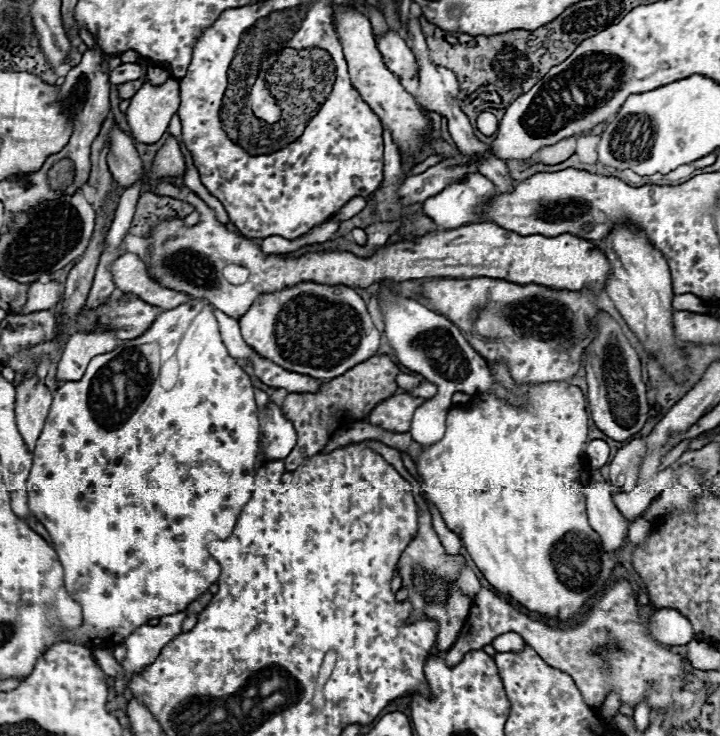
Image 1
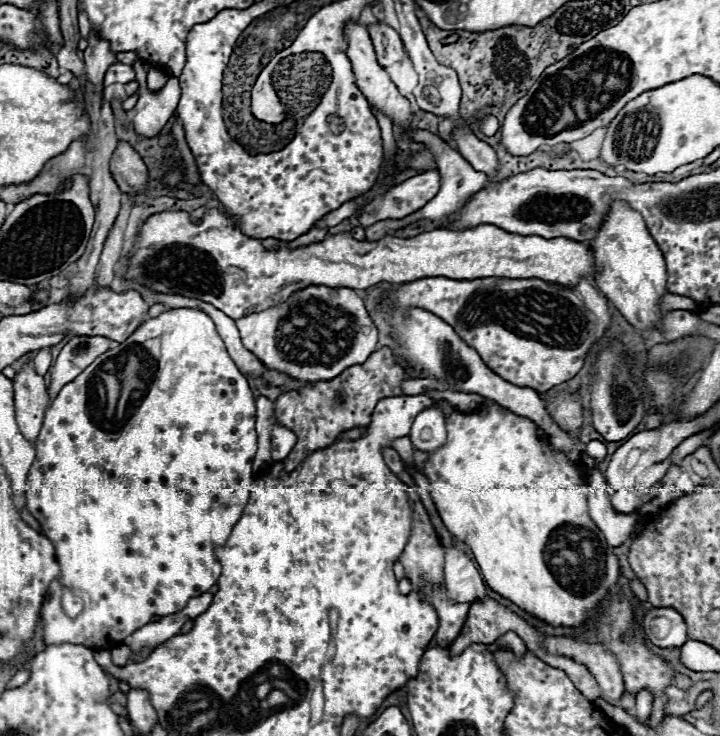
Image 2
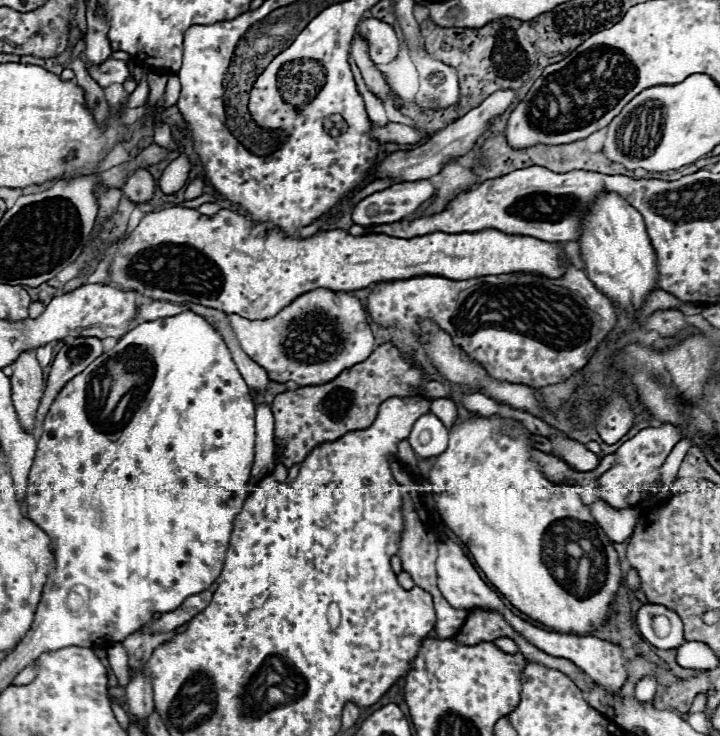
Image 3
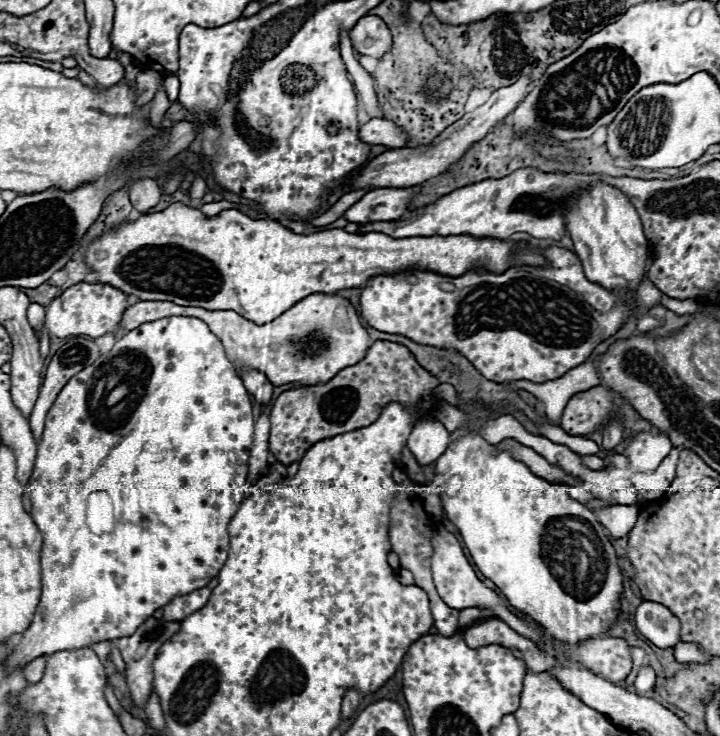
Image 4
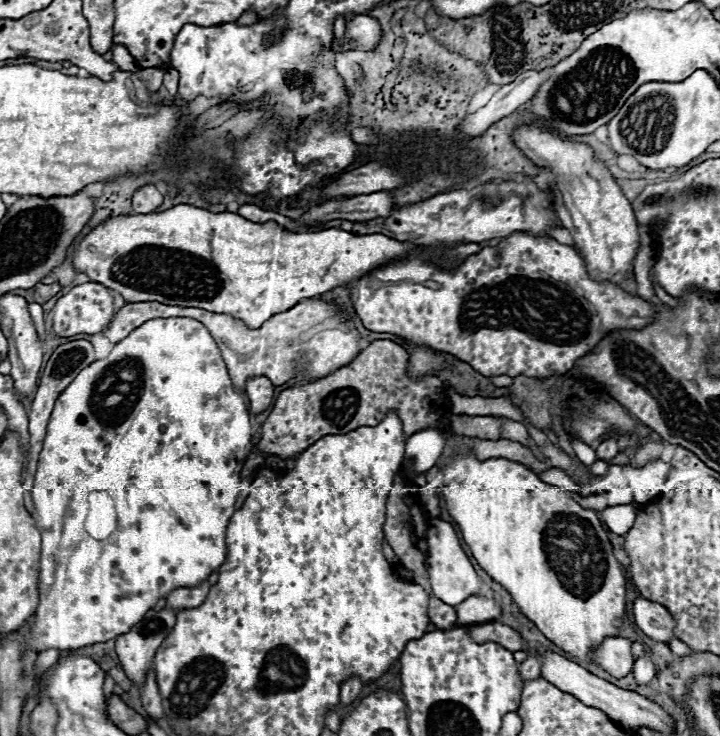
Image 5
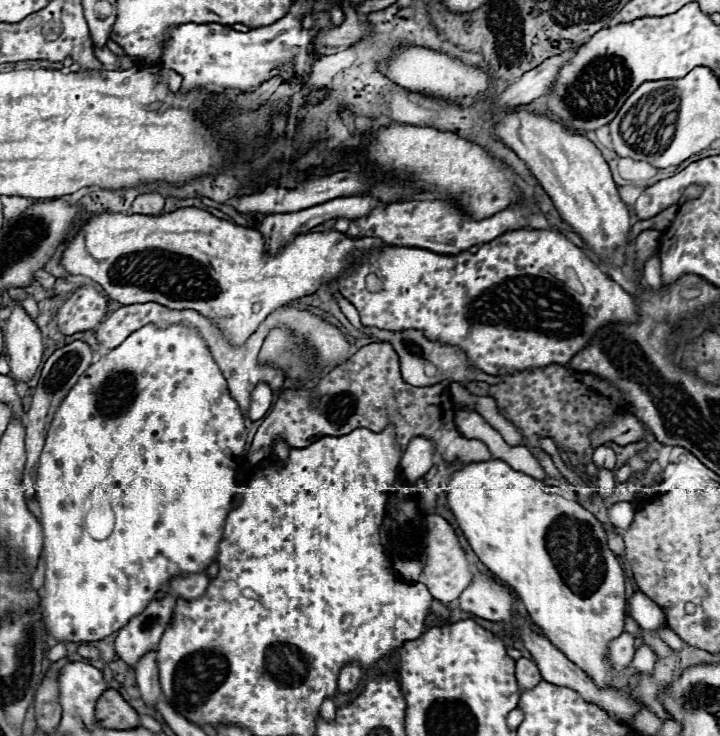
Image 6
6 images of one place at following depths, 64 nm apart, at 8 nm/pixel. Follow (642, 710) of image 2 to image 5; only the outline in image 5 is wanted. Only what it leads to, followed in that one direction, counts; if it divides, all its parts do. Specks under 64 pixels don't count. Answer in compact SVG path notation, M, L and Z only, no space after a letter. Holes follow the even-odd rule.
M644 652L636 662L634 662L634 676L638 684L648 684L656 674L656 666L650 660L650 656Z

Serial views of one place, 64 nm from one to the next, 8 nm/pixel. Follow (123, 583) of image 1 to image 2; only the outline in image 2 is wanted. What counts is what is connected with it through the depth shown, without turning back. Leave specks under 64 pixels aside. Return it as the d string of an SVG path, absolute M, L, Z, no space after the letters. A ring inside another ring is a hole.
M176 308L146 320L124 342L120 342L116 348L108 350L106 354L100 354L78 378L74 378L74 382L68 382L60 390L60 394L46 410L42 430L36 438L36 460L28 472L28 504L26 504L30 514L40 522L44 534L54 544L56 558L60 564L60 576L50 584L50 590L56 594L52 594L50 600L42 602L40 620L30 640L28 656L34 656L48 646L60 646L60 644L82 644L88 648L100 648L100 646L124 642L130 634L134 634L134 630L138 630L138 626L152 622L154 616L166 616L182 610L190 598L204 594L206 590L210 590L212 584L216 584L222 572L222 564L218 562L214 548L224 546L228 542L230 532L238 522L238 518L242 516L242 510L250 496L252 460L256 454L254 424L256 424L256 404L246 376L236 368L236 364L228 356L226 346L218 336L214 322L204 312L194 308ZM146 342L156 344L154 354L150 354L148 348L144 348ZM60 588L72 590L74 594L82 596L84 610L80 612L80 616L76 618L66 616L60 604L60 592L58 592Z

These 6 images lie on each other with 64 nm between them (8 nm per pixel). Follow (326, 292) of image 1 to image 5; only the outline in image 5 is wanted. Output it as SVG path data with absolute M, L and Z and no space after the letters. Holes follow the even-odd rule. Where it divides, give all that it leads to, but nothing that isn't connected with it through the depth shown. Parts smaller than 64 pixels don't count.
M316 298L304 300L282 314L274 314L260 328L254 328L254 330L244 328L242 322L236 322L230 316L206 312L200 308L166 306L160 302L134 302L134 304L122 306L114 314L106 330L102 330L102 334L112 344L118 344L122 338L126 338L126 334L130 334L130 330L136 330L138 326L142 326L142 322L148 322L154 318L198 318L198 322L202 322L210 330L214 342L218 344L226 370L230 374L230 380L234 388L242 394L244 394L246 382L254 376L266 376L274 386L282 386L284 382L288 382L292 376L300 372L304 374L312 372L310 376L324 378L334 370L350 364L360 352L360 346L358 346L360 336L354 330L352 320L348 326L336 314L332 304L326 304Z

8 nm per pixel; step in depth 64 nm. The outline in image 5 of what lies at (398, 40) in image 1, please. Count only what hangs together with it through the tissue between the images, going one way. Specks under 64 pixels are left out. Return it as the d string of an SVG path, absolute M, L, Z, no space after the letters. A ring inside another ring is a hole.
M352 14L346 22L346 32L344 32L344 44L340 44L338 38L332 40L332 50L372 50L380 42L382 30L380 24L366 16L366 14Z

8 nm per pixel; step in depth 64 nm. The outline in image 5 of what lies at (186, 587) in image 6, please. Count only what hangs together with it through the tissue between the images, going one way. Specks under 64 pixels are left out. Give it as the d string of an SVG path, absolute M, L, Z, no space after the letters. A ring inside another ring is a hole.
M202 582L198 586L190 586L190 588L178 588L178 590L172 590L166 598L166 604L174 610L180 610L180 608L196 608L204 602L204 598L208 596L208 590L210 590L210 584L208 582Z

